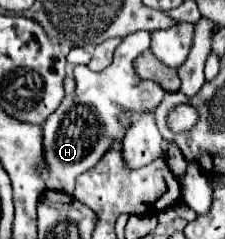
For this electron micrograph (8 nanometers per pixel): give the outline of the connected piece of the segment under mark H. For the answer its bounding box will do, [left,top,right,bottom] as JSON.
[40,31,164,195]

